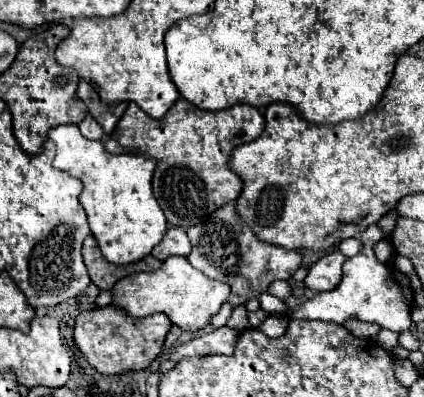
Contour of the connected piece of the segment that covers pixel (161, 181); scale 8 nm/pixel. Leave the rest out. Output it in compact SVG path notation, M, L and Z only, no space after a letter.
M177 99L175 105L161 119L153 119L145 115L137 103L129 103L127 111L117 123L117 129L111 135L107 135L105 149L111 153L139 153L155 159L157 161L157 167L153 173L155 199L161 205L167 217L167 223L171 227L187 229L191 225L199 225L203 221L203 215L209 215L215 209L239 197L243 185L241 185L241 179L229 169L229 155L237 145L257 139L263 133L263 127L265 127L263 115L259 113L259 109L251 105L235 105L223 111L203 111L185 99Z

